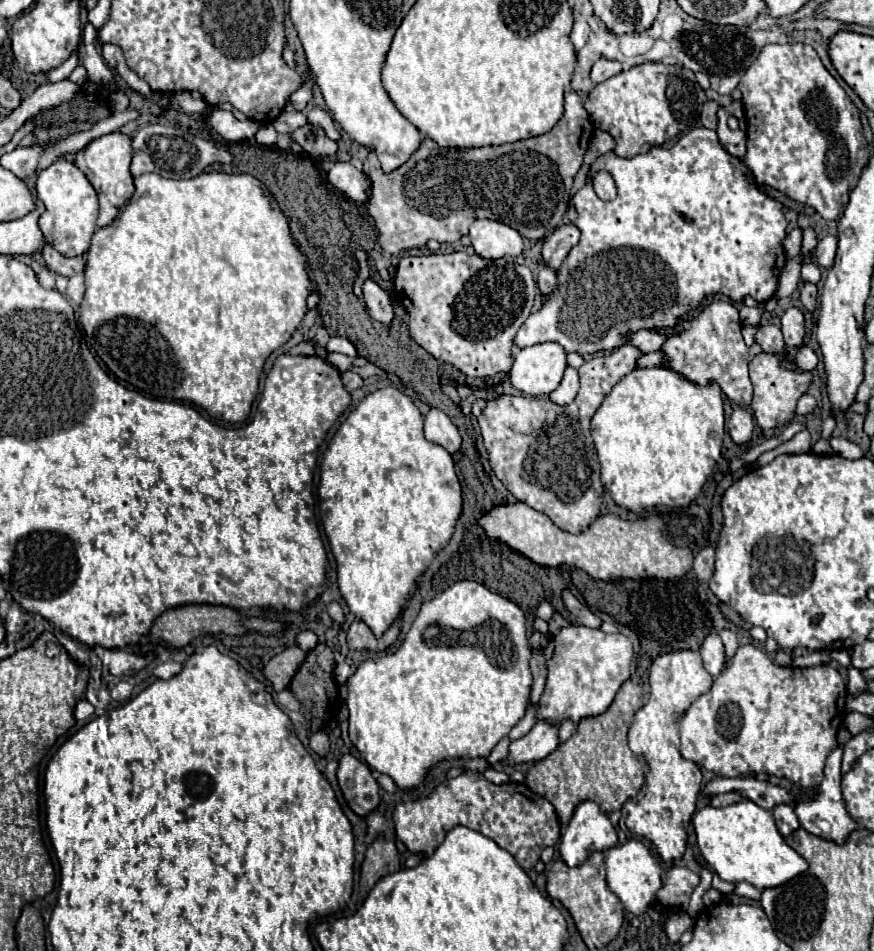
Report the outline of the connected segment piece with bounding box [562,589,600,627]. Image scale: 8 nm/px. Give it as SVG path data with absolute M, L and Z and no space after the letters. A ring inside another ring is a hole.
M564 589L564 591L562 591L562 601L564 601L564 607L566 607L582 625L586 625L586 627L600 627L600 619L598 619L586 605L582 605L582 603L572 595L570 589Z

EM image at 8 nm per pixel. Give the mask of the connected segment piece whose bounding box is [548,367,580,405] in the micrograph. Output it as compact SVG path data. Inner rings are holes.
M568 367L566 373L564 373L562 383L560 383L548 397L550 397L550 401L556 403L556 405L568 405L568 403L574 401L574 397L576 397L579 391L579 387L578 371L572 367Z

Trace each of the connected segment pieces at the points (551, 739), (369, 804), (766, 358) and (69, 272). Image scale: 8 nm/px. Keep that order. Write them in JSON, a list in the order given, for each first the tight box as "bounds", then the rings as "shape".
[{"bounds":[506,721,558,763],"shape":[[[536,721],[532,731],[524,735],[518,741],[510,743],[510,755],[506,763],[528,763],[528,761],[540,761],[548,757],[556,747],[558,741],[558,725],[552,721]]]},{"bounds":[338,755,380,817],"shape":[[[344,755],[338,765],[338,785],[340,791],[348,803],[348,807],[360,815],[366,817],[372,809],[380,803],[380,785],[370,773],[370,767],[356,759],[354,755]]]},{"bounds":[750,353,812,429],"shape":[[[760,353],[750,361],[750,379],[754,385],[754,399],[752,399],[752,415],[762,429],[774,429],[786,425],[794,419],[796,401],[808,391],[812,383],[812,371],[798,371],[784,367],[780,355],[774,353]]]},{"bounds":[42,245,86,277],"shape":[[[46,245],[44,251],[42,251],[42,257],[46,261],[46,267],[58,275],[64,275],[64,277],[72,277],[72,275],[78,275],[78,273],[84,273],[84,265],[86,265],[86,259],[84,257],[66,257],[62,253],[58,253],[52,245]]]}]

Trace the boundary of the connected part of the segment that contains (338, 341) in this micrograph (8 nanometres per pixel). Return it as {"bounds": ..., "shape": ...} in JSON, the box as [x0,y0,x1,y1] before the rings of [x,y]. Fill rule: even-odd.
{"bounds":[326,337,358,357],"shape":[[[332,337],[326,345],[326,351],[336,351],[336,353],[344,353],[344,355],[350,355],[354,357],[358,353],[356,345],[352,341],[348,341],[346,337]]]}

